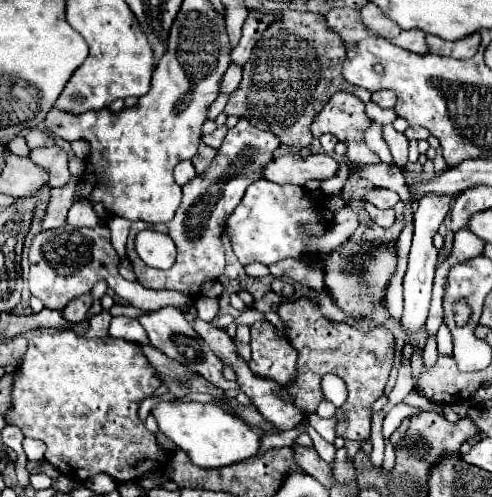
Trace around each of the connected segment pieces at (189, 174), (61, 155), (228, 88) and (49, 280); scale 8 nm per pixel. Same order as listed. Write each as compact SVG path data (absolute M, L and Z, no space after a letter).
M181 161L181 163L175 167L175 181L177 181L179 185L185 185L185 183L191 181L195 175L197 175L197 173L195 173L195 167L193 167L191 161Z
M57 145L53 147L43 147L43 149L33 149L29 155L39 167L43 167L51 179L48 181L49 187L61 187L69 181L69 158L67 153Z
M231 65L229 69L227 69L227 73L225 73L225 79L223 79L223 83L221 83L221 93L231 93L237 85L239 85L239 81L241 81L241 67L237 65Z
M65 225L61 229L41 231L29 247L29 291L31 295L39 297L47 309L57 309L57 311L63 311L71 299L89 293L93 285L101 279L117 293L117 297L145 311L157 311L167 305L183 307L191 301L189 297L177 291L153 291L153 289L147 291L145 287L141 287L141 283L137 281L131 283L123 279L117 267L119 267L119 255L111 245L111 233L107 225L83 227L83 229Z

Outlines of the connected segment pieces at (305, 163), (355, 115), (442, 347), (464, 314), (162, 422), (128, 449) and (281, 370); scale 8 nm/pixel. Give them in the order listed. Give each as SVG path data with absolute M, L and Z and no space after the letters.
M325 153L319 155L309 155L309 157L299 157L299 155L283 155L273 161L269 161L261 175L267 181L285 185L305 185L309 179L329 179L337 171L337 161L331 159Z
M335 93L323 111L313 119L311 133L321 137L323 133L335 135L347 143L347 157L353 163L375 163L375 153L365 145L365 131L371 119L365 113L365 105L351 93Z
M441 325L439 333L437 333L437 349L441 355L451 355L453 351L453 343L451 343L451 333L445 325Z
M465 299L455 301L455 323L457 323L457 327L467 325L469 317L471 317L471 307L467 305L467 301Z
M163 401L151 413L155 415L159 429L199 467L227 467L257 457L261 449L261 437L243 419L223 411L223 407L215 403Z
M73 331L61 333L37 333L29 339L29 349L21 361L13 383L13 407L7 411L7 423L19 425L25 437L39 439L47 445L45 459L53 463L63 475L85 481L99 473L107 473L113 481L137 481L147 473L155 473L165 465L167 453L147 431L139 419L139 403L153 395L161 385L157 371L149 365L135 341L119 341L113 337L87 339Z
M263 321L251 327L251 349L253 355L249 367L255 375L275 379L281 385L287 385L295 379L297 353L287 339L273 331L271 323Z

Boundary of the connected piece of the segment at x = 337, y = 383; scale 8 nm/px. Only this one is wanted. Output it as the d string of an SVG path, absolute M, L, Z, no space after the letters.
M325 375L321 381L321 389L327 401L331 401L335 407L341 407L347 399L347 391L345 391L345 383L341 379L337 379L335 375Z

